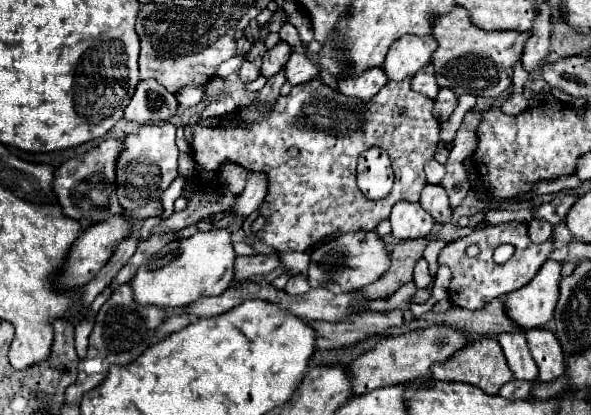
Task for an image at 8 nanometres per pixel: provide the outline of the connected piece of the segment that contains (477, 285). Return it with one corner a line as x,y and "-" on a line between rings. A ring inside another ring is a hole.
519,221
491,225
491,227
483,229
483,233
473,233
473,235
461,237
461,239
445,245
443,251
439,253
439,263
447,265
453,273
453,279
451,279
451,285
449,285
449,299
463,309
481,309
491,299
509,295
509,293
525,287
535,277
539,267
547,261
551,251
553,251
553,241
545,241
541,245
535,245
529,239
527,223
519,223
-
501,243
515,243
515,249
517,249
515,257
511,257
505,265
493,263
493,249
499,247
-
469,245
479,247
477,257
469,257
465,253
465,249

